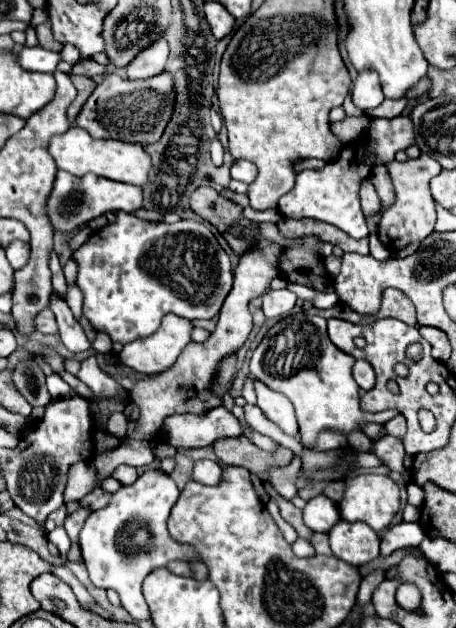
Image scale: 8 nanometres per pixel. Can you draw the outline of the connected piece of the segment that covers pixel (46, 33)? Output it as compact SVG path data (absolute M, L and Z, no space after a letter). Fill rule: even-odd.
M44 22L40 26L36 26L36 34L38 34L38 44L46 50L52 50L52 52L60 52L62 50L62 44L54 40L52 36L52 30L50 30L50 24Z

